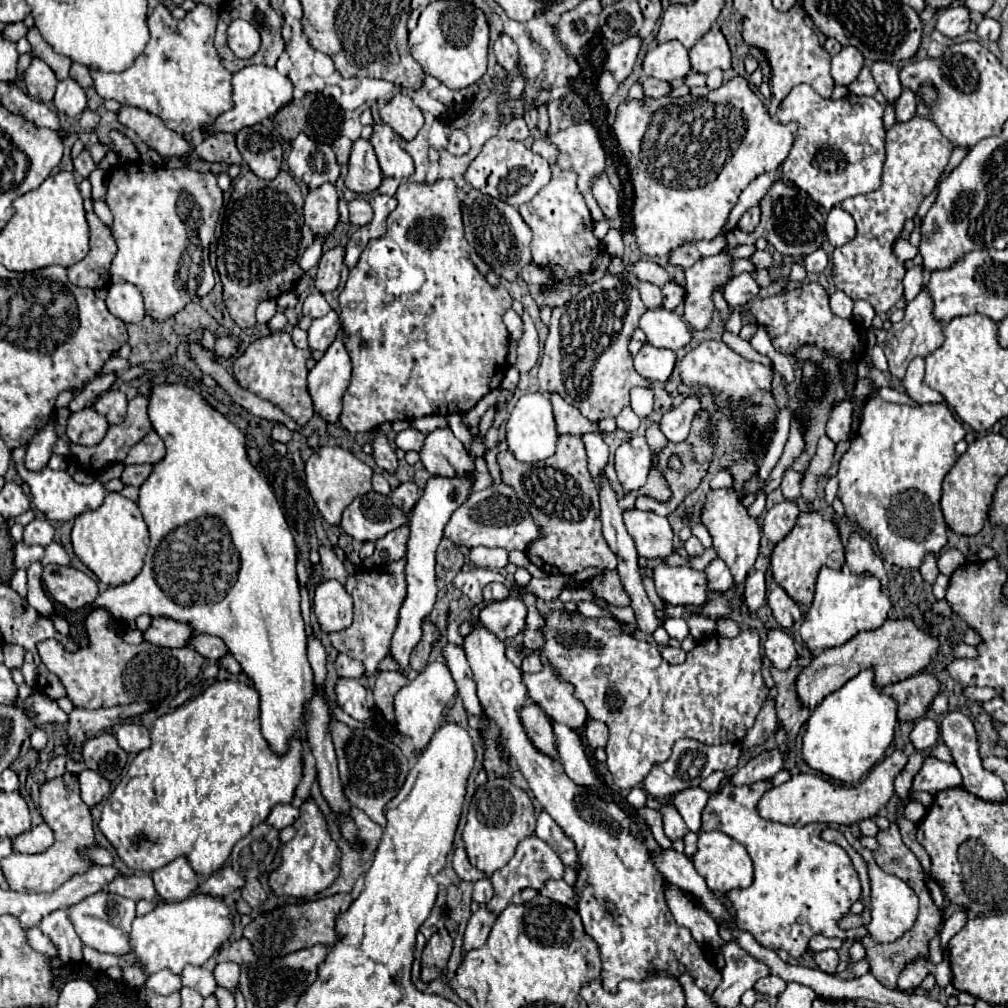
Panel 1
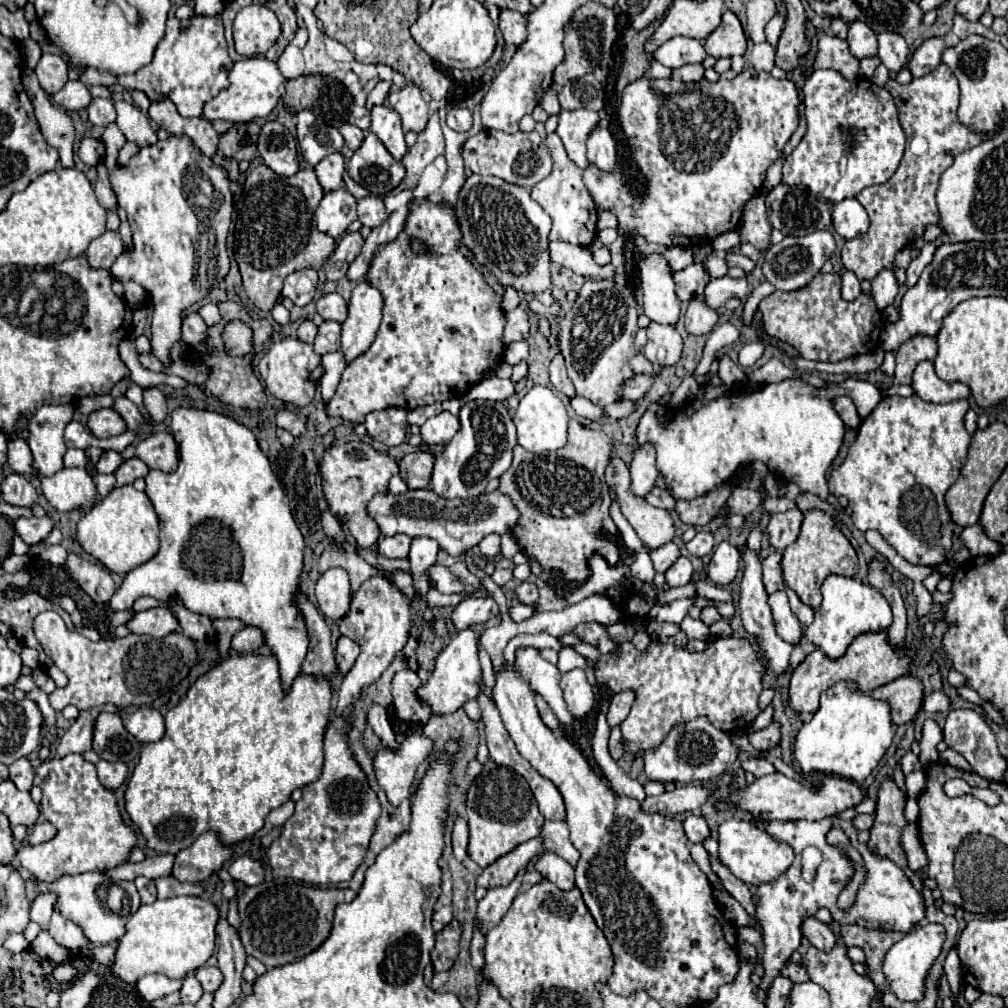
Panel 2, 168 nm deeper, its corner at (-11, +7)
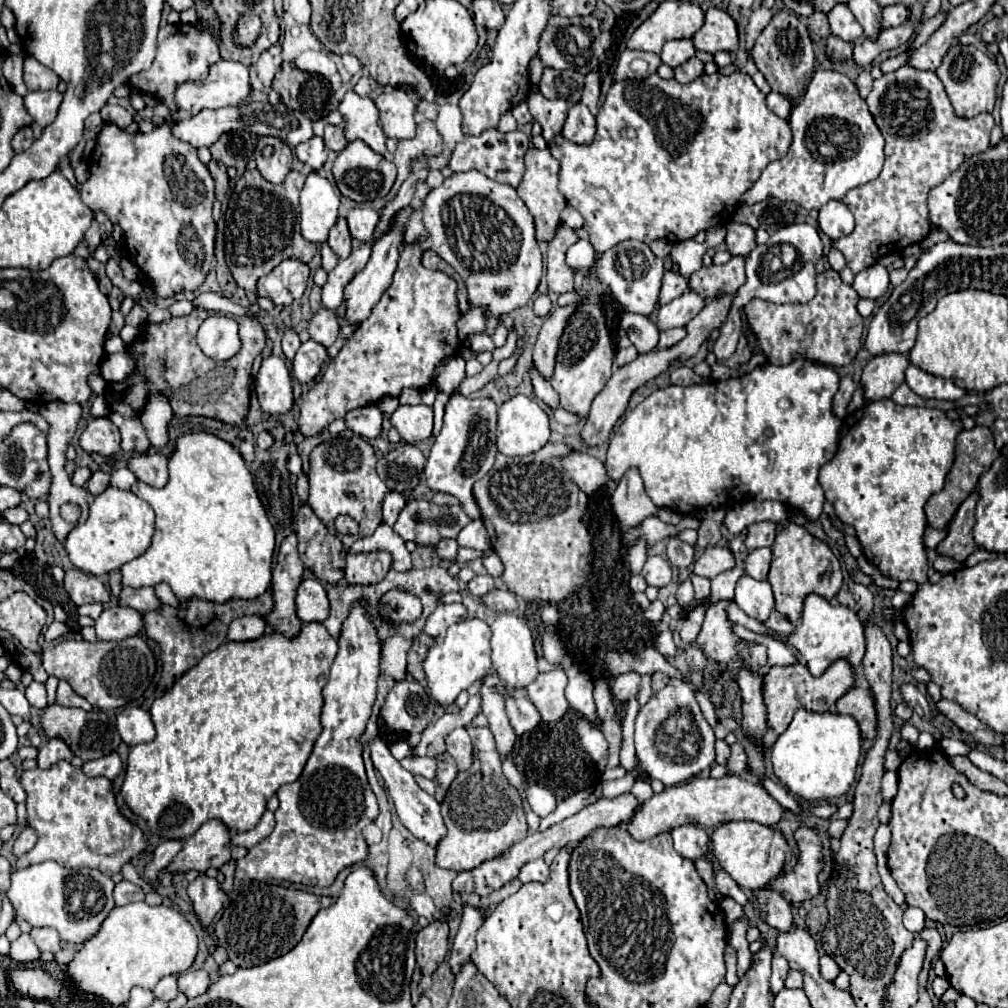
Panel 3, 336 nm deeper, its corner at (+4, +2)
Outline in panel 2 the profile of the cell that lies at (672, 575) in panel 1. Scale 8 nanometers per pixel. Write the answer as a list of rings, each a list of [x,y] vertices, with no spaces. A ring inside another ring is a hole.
[[[678,557],[674,565],[666,571],[666,583],[670,587],[682,587],[692,577],[692,563],[686,557]]]

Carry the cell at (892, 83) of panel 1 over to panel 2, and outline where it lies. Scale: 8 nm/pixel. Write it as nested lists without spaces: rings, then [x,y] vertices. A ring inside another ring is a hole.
[[[882,31],[878,35],[880,47],[878,47],[878,57],[882,59],[882,63],[890,69],[890,71],[900,71],[906,61],[908,61],[908,45],[904,41],[902,35],[898,33],[890,33],[890,31]]]

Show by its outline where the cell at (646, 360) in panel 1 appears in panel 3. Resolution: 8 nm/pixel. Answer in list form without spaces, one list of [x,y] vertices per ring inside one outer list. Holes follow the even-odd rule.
[[[627,312],[621,318],[621,328],[627,332],[631,344],[637,348],[639,354],[647,354],[657,348],[659,330],[647,316]]]

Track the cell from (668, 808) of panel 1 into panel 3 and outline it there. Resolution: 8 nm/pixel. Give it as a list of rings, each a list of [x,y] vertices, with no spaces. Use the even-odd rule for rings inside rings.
[[[683,824],[671,830],[673,834],[673,842],[675,842],[675,850],[689,858],[689,860],[697,860],[703,858],[703,854],[707,852],[707,834],[699,824]]]

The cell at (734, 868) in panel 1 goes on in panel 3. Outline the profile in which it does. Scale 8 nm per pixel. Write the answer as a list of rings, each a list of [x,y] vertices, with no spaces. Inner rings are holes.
[[[725,822],[715,828],[711,842],[713,854],[719,860],[721,868],[727,870],[731,878],[745,890],[763,888],[791,860],[789,846],[781,836],[781,832],[769,826],[761,826],[757,822]]]

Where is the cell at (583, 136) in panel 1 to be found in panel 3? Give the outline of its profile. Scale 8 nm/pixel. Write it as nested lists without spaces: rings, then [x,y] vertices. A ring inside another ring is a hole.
[[[535,92],[527,98],[529,112],[543,128],[543,138],[549,144],[557,134],[561,134],[561,126],[565,124],[565,114],[569,106],[565,100],[547,100],[541,92]]]

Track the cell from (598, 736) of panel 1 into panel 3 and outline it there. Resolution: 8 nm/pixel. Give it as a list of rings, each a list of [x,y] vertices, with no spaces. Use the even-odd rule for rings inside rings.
[[[629,672],[629,674],[621,674],[613,680],[611,684],[611,694],[615,700],[619,702],[627,702],[629,698],[637,696],[637,690],[639,690],[639,684],[641,684],[641,676]]]

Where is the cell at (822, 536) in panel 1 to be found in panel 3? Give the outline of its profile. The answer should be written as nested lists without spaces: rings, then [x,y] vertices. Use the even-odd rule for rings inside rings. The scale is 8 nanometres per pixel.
[[[787,524],[775,538],[775,544],[771,546],[773,560],[769,570],[769,584],[775,594],[775,608],[787,616],[793,624],[801,618],[803,600],[807,594],[815,592],[831,600],[843,582],[843,572],[837,556],[831,552],[831,548],[821,542],[819,538],[811,536],[803,526],[799,524]]]

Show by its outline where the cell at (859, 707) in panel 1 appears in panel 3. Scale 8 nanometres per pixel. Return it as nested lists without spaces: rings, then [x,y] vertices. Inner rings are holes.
[[[799,708],[789,728],[777,738],[771,754],[775,776],[791,794],[803,800],[837,798],[849,790],[855,780],[857,762],[861,758],[861,730],[857,720],[835,710],[811,712]]]

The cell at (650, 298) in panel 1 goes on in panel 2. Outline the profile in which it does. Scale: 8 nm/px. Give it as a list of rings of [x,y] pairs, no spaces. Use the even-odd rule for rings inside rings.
[[[554,241],[554,243],[550,243],[550,257],[552,257],[552,261],[560,261],[564,267],[572,269],[580,277],[602,279],[615,274],[612,265],[603,267],[596,265],[592,259],[592,253],[584,245]]]

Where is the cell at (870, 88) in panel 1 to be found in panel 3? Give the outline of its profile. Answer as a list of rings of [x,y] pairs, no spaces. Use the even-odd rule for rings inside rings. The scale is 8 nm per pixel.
[[[865,70],[865,72],[861,72],[859,74],[859,78],[857,78],[857,88],[859,88],[859,94],[863,96],[863,98],[867,98],[867,94],[871,92],[871,82],[873,82],[873,78],[871,78],[871,74]]]

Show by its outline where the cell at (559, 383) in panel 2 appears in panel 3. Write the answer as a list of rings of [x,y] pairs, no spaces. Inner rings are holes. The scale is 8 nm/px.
[[[565,306],[565,308],[557,308],[555,312],[551,312],[537,336],[537,342],[533,348],[533,364],[545,380],[551,380],[551,376],[553,376],[559,338],[567,324],[567,318],[573,314],[573,310],[575,310],[575,306]]]

